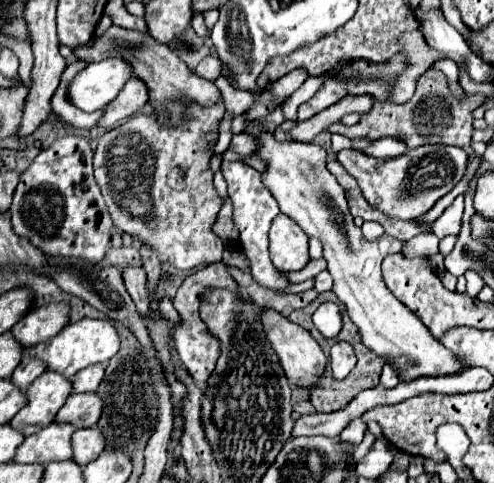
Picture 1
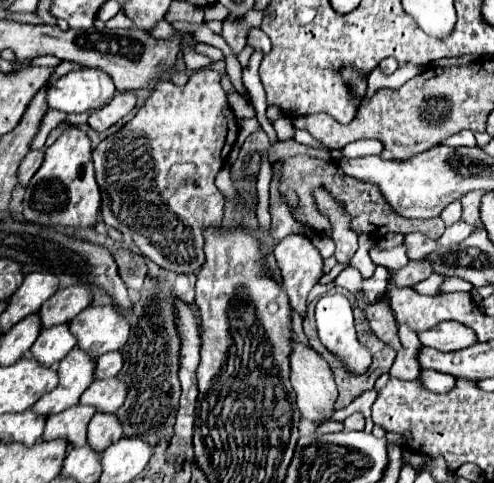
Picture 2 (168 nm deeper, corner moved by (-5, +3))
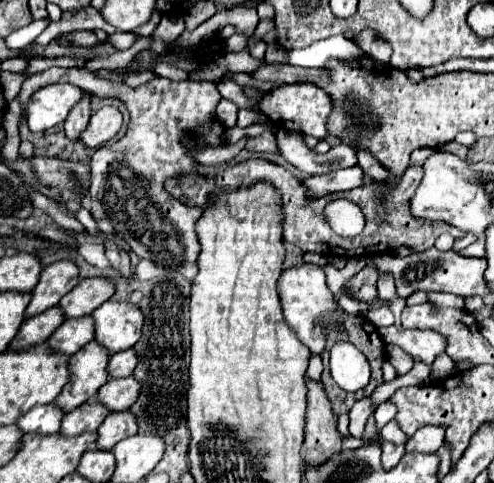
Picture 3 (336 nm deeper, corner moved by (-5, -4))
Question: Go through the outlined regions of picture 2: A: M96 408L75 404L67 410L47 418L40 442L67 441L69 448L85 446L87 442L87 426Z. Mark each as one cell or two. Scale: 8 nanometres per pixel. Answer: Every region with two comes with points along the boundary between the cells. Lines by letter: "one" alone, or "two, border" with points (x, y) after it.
A: one

